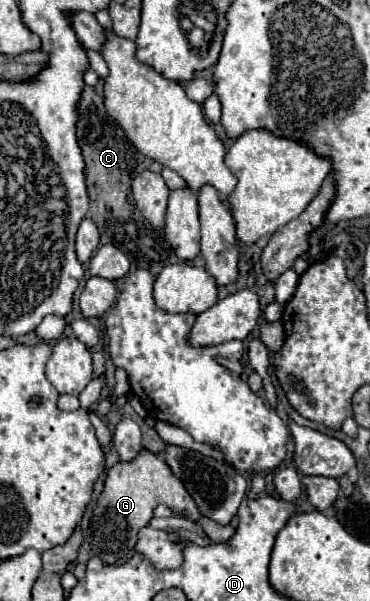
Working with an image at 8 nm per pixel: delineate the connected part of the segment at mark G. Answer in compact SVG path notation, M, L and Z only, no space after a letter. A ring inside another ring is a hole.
M141 450L133 462L119 462L115 464L105 480L105 488L97 500L97 508L89 520L89 544L95 556L99 556L105 564L119 566L125 564L131 556L135 556L135 542L137 532L149 524L153 518L153 510L165 504L171 510L177 510L191 522L199 520L199 510L181 484L169 470L169 466L159 460L153 452Z

